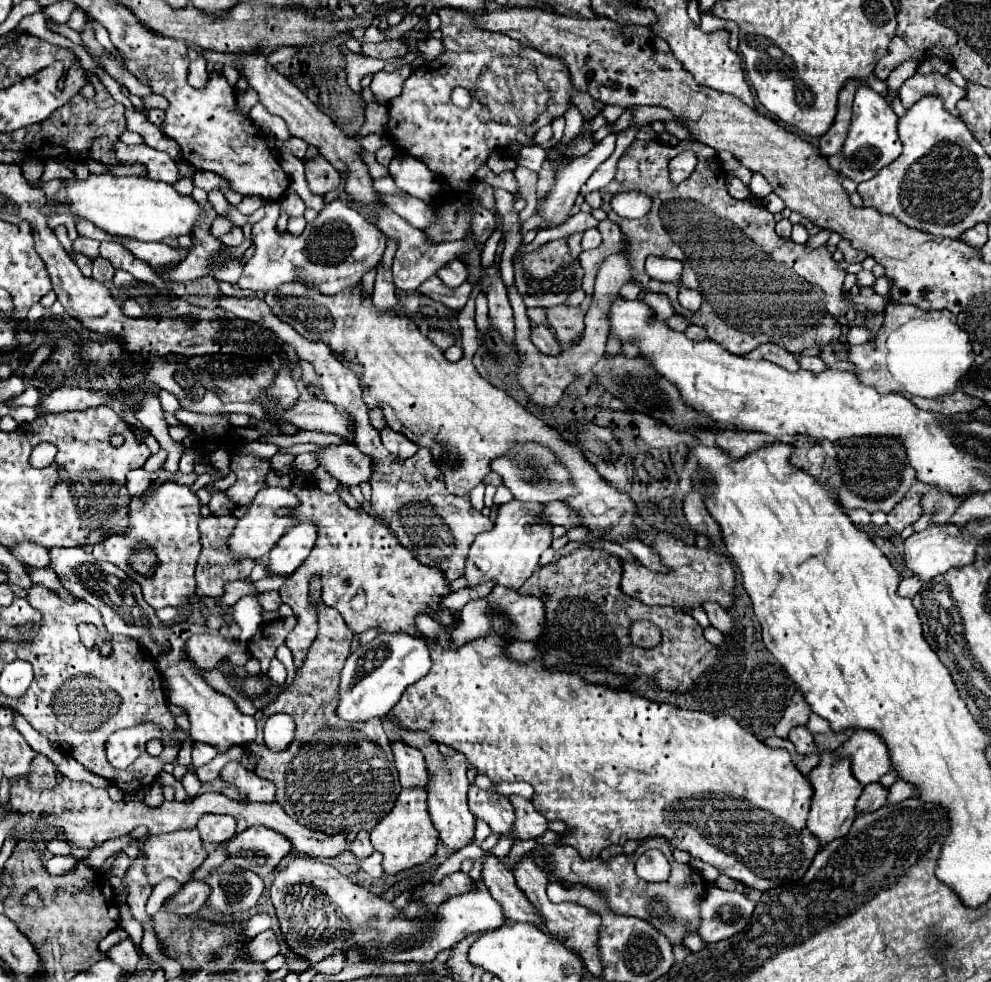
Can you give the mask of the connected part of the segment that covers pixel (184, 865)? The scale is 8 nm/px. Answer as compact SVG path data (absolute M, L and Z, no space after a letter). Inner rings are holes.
M180 830L146 840L146 872L152 886L164 878L186 882L192 870L204 862L204 848L198 830Z

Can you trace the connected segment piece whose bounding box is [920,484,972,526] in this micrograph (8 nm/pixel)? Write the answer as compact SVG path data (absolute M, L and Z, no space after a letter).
M926 484L926 490L920 498L920 508L922 508L922 516L928 516L932 524L936 526L944 526L946 522L950 522L950 518L954 516L954 512L958 510L958 506L970 498L972 494L966 496L954 496L938 486L930 486Z

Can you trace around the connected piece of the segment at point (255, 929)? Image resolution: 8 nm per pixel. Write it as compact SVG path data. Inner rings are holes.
M256 914L256 916L252 916L252 918L248 920L246 932L248 932L248 936L254 938L256 934L264 932L268 926L272 926L272 918L270 918L268 914Z

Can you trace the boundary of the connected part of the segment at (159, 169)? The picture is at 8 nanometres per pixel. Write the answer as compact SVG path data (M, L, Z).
M116 142L114 154L122 166L142 164L146 168L146 178L150 180L162 180L170 184L178 180L178 164L166 152L154 150L148 144L128 146L124 142Z

